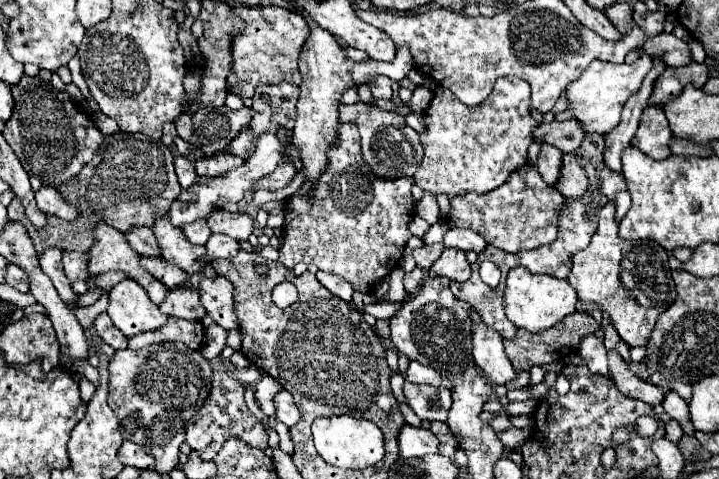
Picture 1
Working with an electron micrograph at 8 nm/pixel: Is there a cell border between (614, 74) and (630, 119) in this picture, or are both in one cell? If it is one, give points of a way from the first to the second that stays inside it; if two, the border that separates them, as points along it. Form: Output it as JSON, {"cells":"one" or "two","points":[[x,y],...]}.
{"cells":"two","points":[[606,133],[609,133],[614,127],[618,126],[626,101],[630,100],[630,97],[633,97],[634,93],[641,89],[645,78]]}

